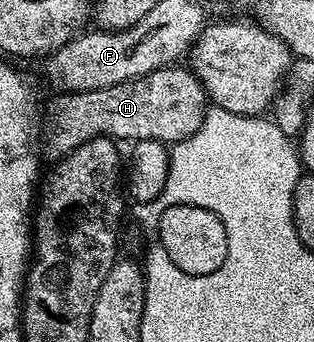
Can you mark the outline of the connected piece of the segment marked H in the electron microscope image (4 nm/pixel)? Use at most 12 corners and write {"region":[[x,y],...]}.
{"region":[[166,66],[63,92],[45,142],[58,160],[90,138],[174,144],[209,109],[199,78]]}

